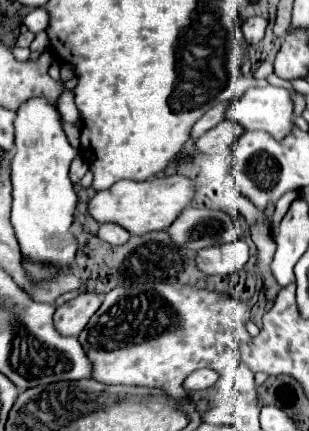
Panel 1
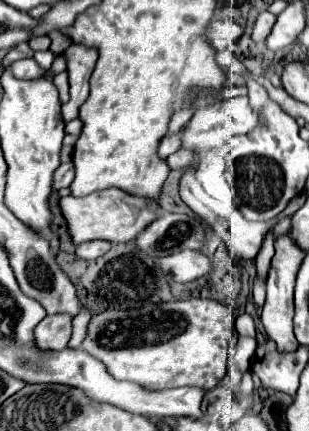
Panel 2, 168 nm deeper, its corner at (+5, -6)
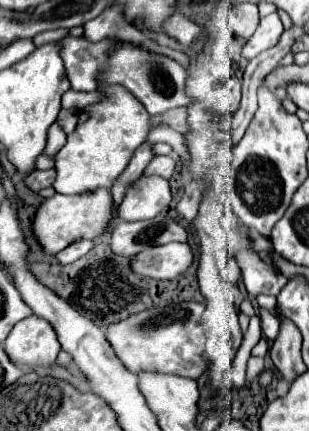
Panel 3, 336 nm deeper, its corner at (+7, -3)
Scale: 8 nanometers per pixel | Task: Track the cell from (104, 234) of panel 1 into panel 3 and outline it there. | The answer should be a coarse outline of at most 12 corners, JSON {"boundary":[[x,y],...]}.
{"boundary":[[77,241],[55,255],[61,265],[81,259],[93,241]]}

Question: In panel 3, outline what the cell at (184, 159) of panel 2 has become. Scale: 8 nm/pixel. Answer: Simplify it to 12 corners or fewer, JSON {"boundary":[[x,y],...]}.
{"boundary":[[153,157],[143,175],[169,179],[173,157]]}

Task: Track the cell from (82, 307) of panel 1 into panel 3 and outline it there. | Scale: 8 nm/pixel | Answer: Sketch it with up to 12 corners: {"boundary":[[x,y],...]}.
{"boundary":[[29,315],[3,349],[17,367],[53,367],[61,345],[45,319]]}

